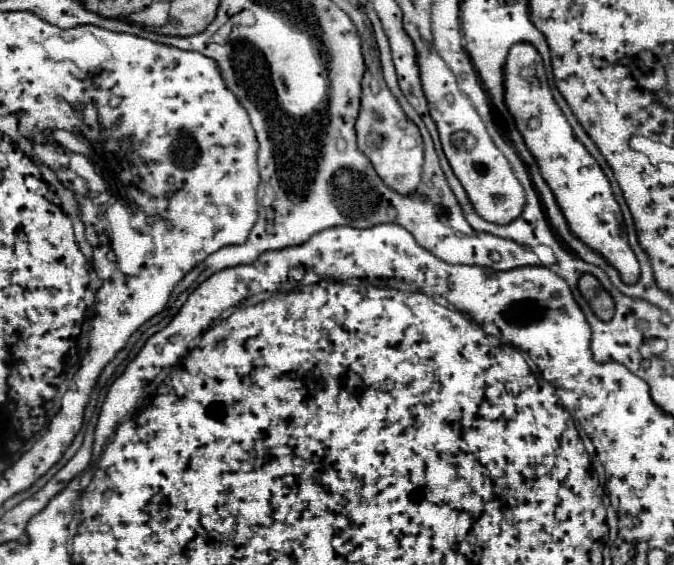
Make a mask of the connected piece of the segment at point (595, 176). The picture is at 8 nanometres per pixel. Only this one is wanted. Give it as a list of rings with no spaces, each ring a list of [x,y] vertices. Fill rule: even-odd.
[[[515,43],[509,49],[503,67],[503,85],[505,105],[509,113],[515,117],[517,129],[523,135],[527,149],[535,157],[543,179],[549,183],[571,233],[587,247],[603,255],[605,261],[619,271],[623,283],[637,283],[639,263],[627,243],[623,215],[613,197],[609,179],[601,171],[599,163],[589,155],[589,151],[585,151],[583,143],[577,143],[573,129],[569,127],[565,115],[561,113],[559,105],[551,95],[541,55],[533,45]]]

